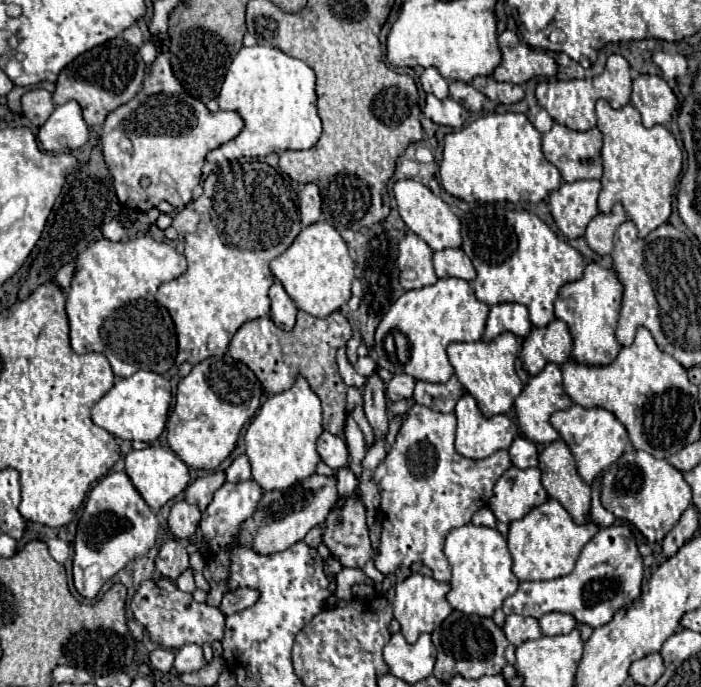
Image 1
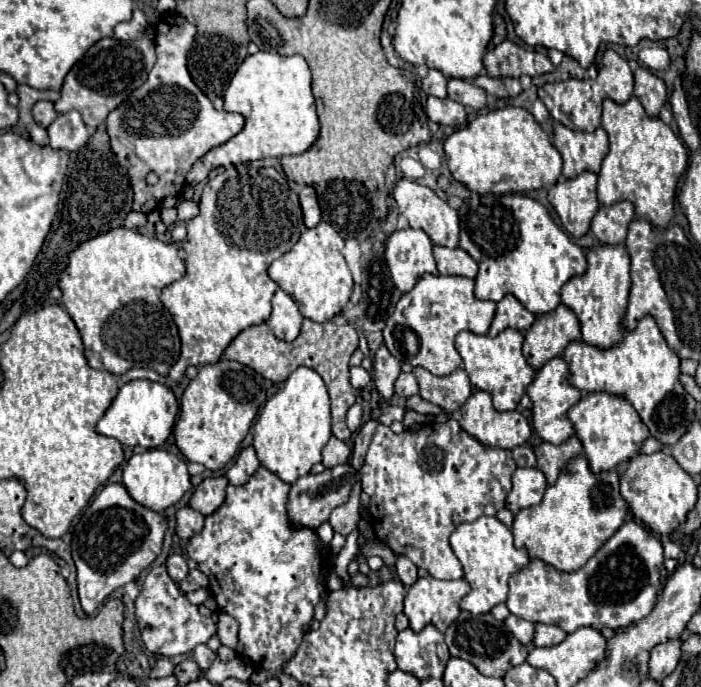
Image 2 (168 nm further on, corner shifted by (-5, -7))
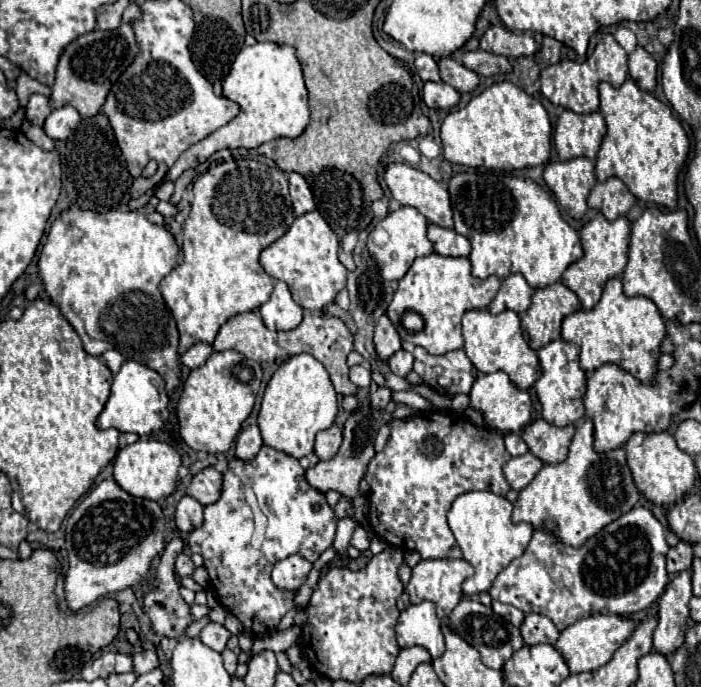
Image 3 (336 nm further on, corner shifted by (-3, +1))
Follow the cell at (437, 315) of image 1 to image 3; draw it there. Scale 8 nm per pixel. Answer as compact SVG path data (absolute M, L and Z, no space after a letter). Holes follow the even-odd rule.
M429 254L417 258L409 268L409 272L399 280L395 296L387 308L387 316L397 328L401 340L407 340L415 346L423 346L433 356L443 356L445 352L463 348L461 316L469 308L487 310L493 296L497 296L499 292L499 284L501 280L497 276L491 276L487 280L475 278L471 274L469 258L449 258L449 256ZM407 312L415 312L421 316L423 320L421 330L411 330L403 326L403 316Z

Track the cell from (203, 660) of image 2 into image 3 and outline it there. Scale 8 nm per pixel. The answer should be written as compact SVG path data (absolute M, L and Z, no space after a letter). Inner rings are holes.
M209 622L209 624L201 630L199 640L201 640L205 646L213 648L215 652L223 652L223 648L225 648L229 636L231 636L231 634L229 634L221 624L213 624L213 622Z

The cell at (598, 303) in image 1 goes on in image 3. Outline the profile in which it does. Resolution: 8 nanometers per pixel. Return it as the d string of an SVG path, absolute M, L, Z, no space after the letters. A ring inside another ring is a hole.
M597 214L591 222L587 222L581 230L581 244L583 244L583 258L573 262L561 276L561 282L577 294L581 300L581 308L593 308L601 298L601 288L605 288L605 280L613 276L621 278L625 264L627 264L627 250L629 250L629 222L627 218L617 218L615 222L605 220L603 214Z

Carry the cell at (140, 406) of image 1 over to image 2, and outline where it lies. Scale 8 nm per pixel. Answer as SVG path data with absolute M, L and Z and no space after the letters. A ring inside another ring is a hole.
M131 380L121 386L117 398L113 400L105 416L99 420L97 432L103 436L117 438L121 444L159 448L173 430L177 410L179 410L179 404L175 400L175 394L167 386L151 380Z

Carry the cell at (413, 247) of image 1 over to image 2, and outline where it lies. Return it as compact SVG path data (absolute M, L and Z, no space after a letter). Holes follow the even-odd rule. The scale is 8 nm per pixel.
M419 228L395 230L385 240L385 260L393 284L401 292L409 292L423 272L437 272L429 236Z

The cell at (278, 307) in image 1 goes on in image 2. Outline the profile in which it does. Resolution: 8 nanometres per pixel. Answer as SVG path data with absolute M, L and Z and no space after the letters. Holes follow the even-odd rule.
M279 288L273 296L273 312L267 320L269 328L273 330L273 334L279 340L293 342L299 336L301 322L303 322L303 316L301 316L295 300Z

